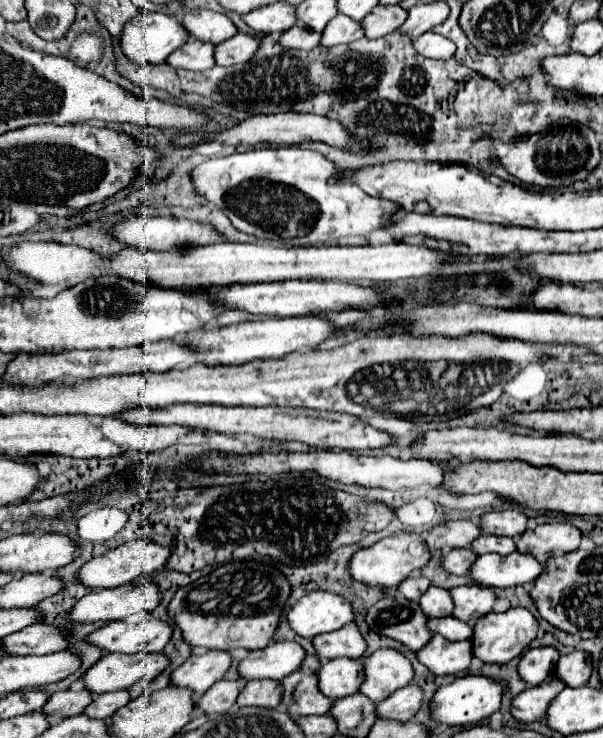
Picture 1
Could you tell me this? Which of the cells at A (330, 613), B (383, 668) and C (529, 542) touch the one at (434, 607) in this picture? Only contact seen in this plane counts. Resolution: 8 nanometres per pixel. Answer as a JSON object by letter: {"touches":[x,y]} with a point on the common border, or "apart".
{"A":"apart","B":"apart","C":"apart"}

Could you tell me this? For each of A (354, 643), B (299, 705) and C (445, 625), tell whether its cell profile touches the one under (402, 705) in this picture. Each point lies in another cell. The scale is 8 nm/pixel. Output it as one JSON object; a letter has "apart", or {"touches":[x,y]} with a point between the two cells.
{"A":"apart","B":"apart","C":"apart"}

